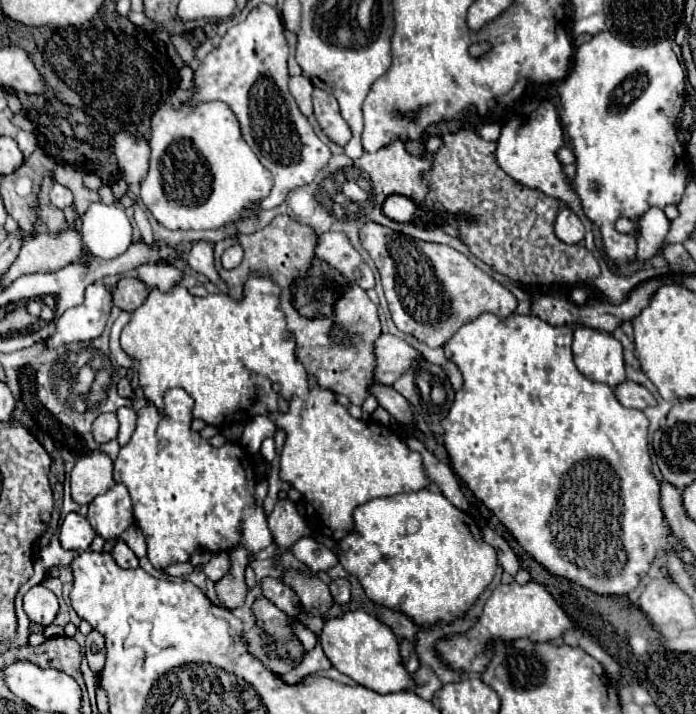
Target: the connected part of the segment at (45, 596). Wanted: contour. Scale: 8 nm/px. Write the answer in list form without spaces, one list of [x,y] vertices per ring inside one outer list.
[[[38,584],[24,594],[24,612],[32,622],[48,626],[58,614],[58,598],[54,596],[54,592]]]

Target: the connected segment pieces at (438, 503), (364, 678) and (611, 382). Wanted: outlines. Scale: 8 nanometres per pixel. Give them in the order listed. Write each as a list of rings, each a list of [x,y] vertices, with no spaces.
[[[422,488],[408,494],[376,498],[358,506],[352,518],[354,528],[336,544],[336,554],[342,568],[360,582],[366,596],[374,604],[404,612],[416,624],[430,626],[438,620],[452,622],[472,606],[496,574],[496,550],[484,542],[472,516],[458,510],[442,494]]]
[[[348,610],[342,616],[326,618],[320,640],[322,640],[322,650],[330,660],[330,664],[338,672],[350,676],[356,684],[362,684],[380,694],[410,690],[412,678],[400,664],[400,652],[394,632],[368,612]]]
[[[578,326],[574,330],[572,352],[574,364],[584,376],[608,386],[616,386],[626,380],[622,344],[612,334]]]

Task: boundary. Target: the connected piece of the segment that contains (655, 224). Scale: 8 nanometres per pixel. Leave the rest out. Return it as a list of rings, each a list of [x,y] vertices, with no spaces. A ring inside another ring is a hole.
[[[650,208],[646,214],[638,218],[620,218],[618,220],[618,230],[622,234],[632,234],[638,230],[636,236],[636,258],[638,260],[648,260],[654,254],[662,252],[662,242],[664,236],[670,228],[670,220],[660,208]]]

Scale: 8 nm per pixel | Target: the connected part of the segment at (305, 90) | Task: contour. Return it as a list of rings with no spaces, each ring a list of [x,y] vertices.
[[[304,74],[290,76],[290,92],[296,98],[304,116],[312,114],[312,90],[314,90],[314,86]]]

